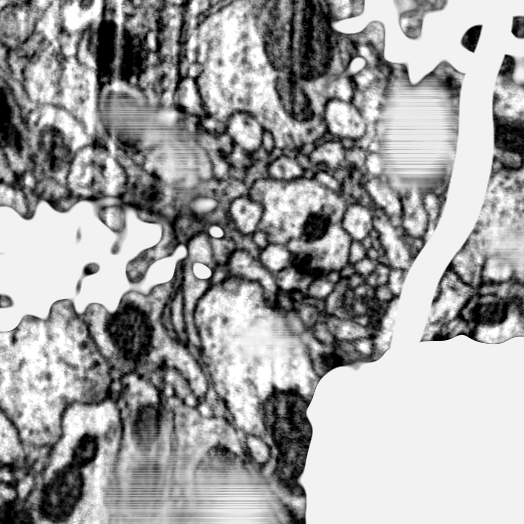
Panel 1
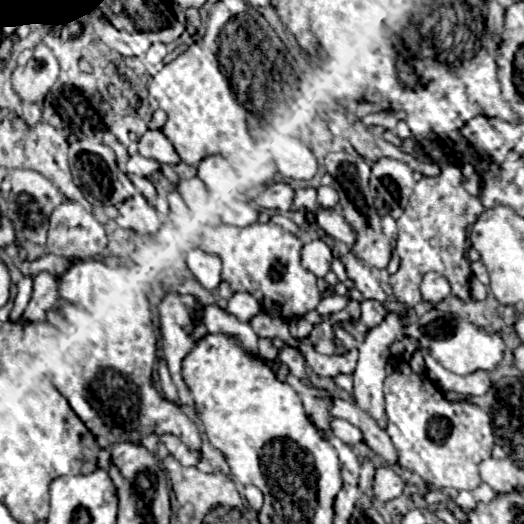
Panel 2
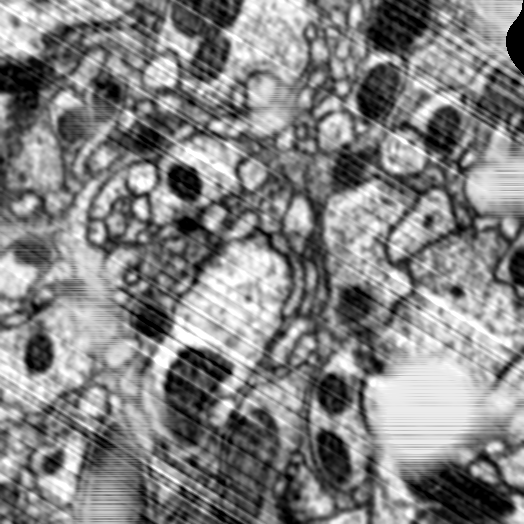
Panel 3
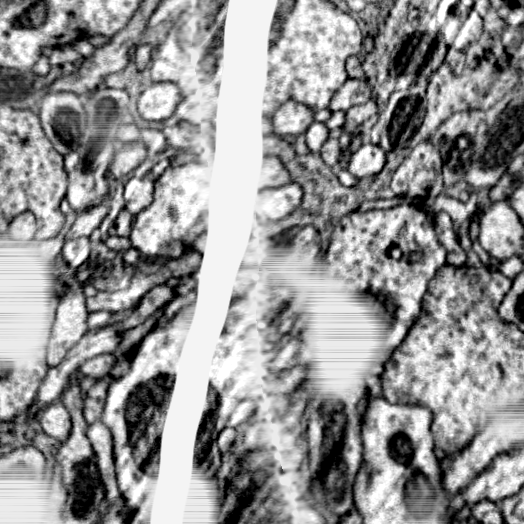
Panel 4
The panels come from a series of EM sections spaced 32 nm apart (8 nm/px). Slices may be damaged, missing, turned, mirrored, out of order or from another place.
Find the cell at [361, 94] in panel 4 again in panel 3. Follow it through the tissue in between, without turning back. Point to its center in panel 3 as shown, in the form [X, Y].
[320, 49]

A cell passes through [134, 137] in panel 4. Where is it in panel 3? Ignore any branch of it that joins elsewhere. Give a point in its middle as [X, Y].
[127, 119]

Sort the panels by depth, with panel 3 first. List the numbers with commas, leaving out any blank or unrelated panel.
3, 1, 2, 4

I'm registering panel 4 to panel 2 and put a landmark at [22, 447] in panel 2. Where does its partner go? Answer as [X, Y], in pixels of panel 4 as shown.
[455, 376]

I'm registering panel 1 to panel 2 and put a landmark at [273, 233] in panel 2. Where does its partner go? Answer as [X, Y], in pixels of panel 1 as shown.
[318, 192]

